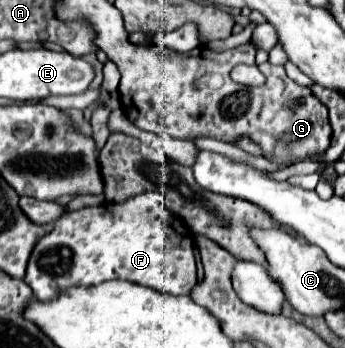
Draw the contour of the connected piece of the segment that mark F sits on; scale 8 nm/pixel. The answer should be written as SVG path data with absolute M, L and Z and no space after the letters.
M149 191L127 199L125 203L103 203L97 207L85 207L75 213L65 213L55 221L53 233L45 235L33 249L25 283L33 289L35 299L55 301L63 291L71 287L99 285L111 279L125 279L139 285L147 285L171 295L189 295L197 285L197 269L193 257L191 231L183 219L165 215L163 193Z

